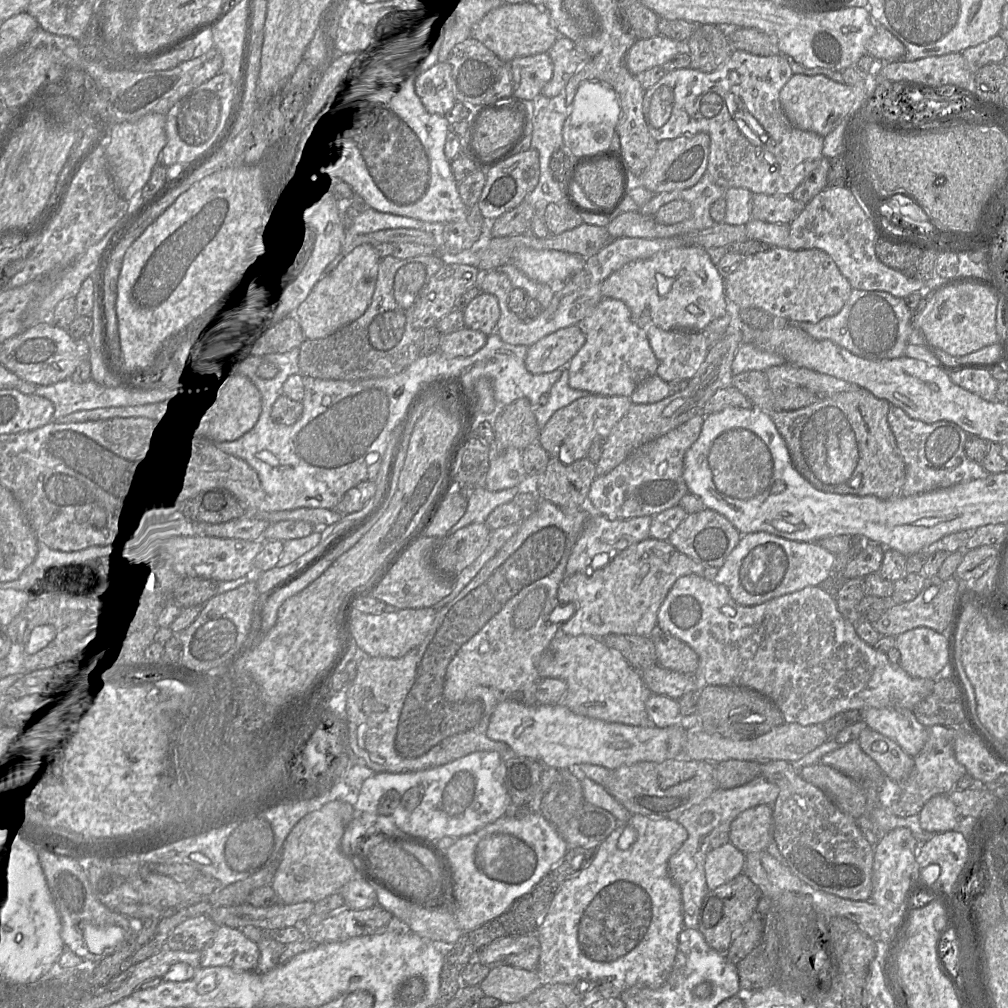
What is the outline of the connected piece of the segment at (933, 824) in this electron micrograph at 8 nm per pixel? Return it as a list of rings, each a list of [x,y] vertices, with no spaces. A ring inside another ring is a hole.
[[[946,794],[930,798],[918,815],[921,828],[929,833],[954,830],[960,820],[956,805]]]

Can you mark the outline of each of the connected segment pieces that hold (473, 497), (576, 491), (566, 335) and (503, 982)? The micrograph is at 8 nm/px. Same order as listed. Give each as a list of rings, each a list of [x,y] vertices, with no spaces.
[[[518,486],[498,492],[490,492],[484,487],[471,490],[467,496],[467,508],[461,519],[450,529],[449,535],[472,523],[486,523],[491,512],[498,506],[515,502],[515,496],[519,493]]]
[[[549,458],[545,470],[536,478],[536,494],[562,510],[584,510],[588,516],[597,516],[600,514],[587,500],[595,479],[595,464],[587,458],[569,465]]]
[[[570,325],[548,334],[527,348],[524,363],[532,374],[556,370],[567,364],[584,345],[584,334]]]
[[[508,965],[491,967],[479,984],[485,997],[495,998],[502,1004],[521,1002],[540,986],[536,972],[519,970]]]

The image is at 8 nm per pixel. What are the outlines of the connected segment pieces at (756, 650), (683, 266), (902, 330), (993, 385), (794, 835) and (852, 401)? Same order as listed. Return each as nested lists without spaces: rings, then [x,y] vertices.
[[[698,575],[680,577],[673,585],[663,601],[657,617],[657,627],[688,644],[699,656],[699,666],[695,673],[699,690],[706,685],[737,686],[752,689],[771,699],[781,711],[786,723],[801,725],[823,724],[836,714],[846,710],[862,710],[868,708],[913,708],[933,689],[934,679],[915,678],[907,674],[899,664],[892,664],[886,653],[876,650],[865,643],[856,633],[854,626],[846,621],[839,612],[835,597],[821,589],[819,586],[809,586],[802,590],[789,593],[762,604],[746,606],[738,604],[729,594],[727,588],[715,581],[710,581]]]
[[[676,248],[636,260],[607,277],[601,285],[602,298],[621,301],[637,327],[656,326],[664,331],[704,331],[708,325],[729,313],[725,282],[706,250]]]
[[[853,289],[844,307],[834,316],[816,323],[789,322],[817,340],[829,340],[863,359],[880,361],[904,356],[909,344],[925,345],[922,334],[913,327],[914,311],[902,298],[884,291]]]
[[[969,368],[949,371],[951,381],[963,389],[990,402],[998,401],[996,391],[999,381],[992,377],[988,368]]]
[[[771,761],[761,766],[761,776],[779,787],[773,808],[773,839],[790,871],[815,890],[843,899],[866,901],[872,893],[874,847],[868,843],[856,819],[841,811],[817,786],[807,782],[794,770],[792,762]]]
[[[857,389],[854,391],[843,392],[821,401],[813,403],[809,406],[793,410],[793,411],[776,411],[772,413],[772,420],[785,444],[788,448],[792,463],[795,469],[808,480],[816,489],[840,495],[856,495],[856,496],[875,496],[877,498],[887,500],[900,495],[900,489],[905,482],[906,469],[903,458],[897,447],[895,437],[889,426],[887,416],[891,405],[886,400],[875,397],[872,393],[865,389]]]

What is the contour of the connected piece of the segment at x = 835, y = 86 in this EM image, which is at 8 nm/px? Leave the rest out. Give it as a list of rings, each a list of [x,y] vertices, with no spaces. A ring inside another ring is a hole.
[[[875,58],[869,68],[865,85],[864,82],[859,82],[849,86],[824,75],[793,74],[780,91],[782,110],[797,128],[825,137],[841,123],[846,123],[849,116],[872,94],[885,62],[887,61]]]

